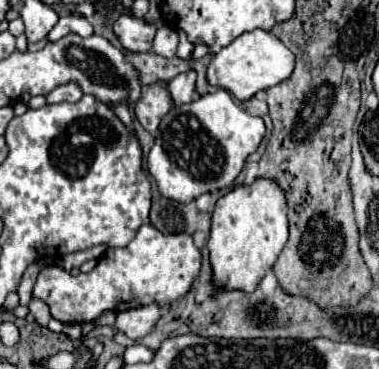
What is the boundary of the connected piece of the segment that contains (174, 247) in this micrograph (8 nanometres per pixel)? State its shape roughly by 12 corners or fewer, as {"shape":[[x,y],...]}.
{"shape":[[151,223],[93,271],[41,269],[33,297],[61,323],[167,305],[201,251]]}

